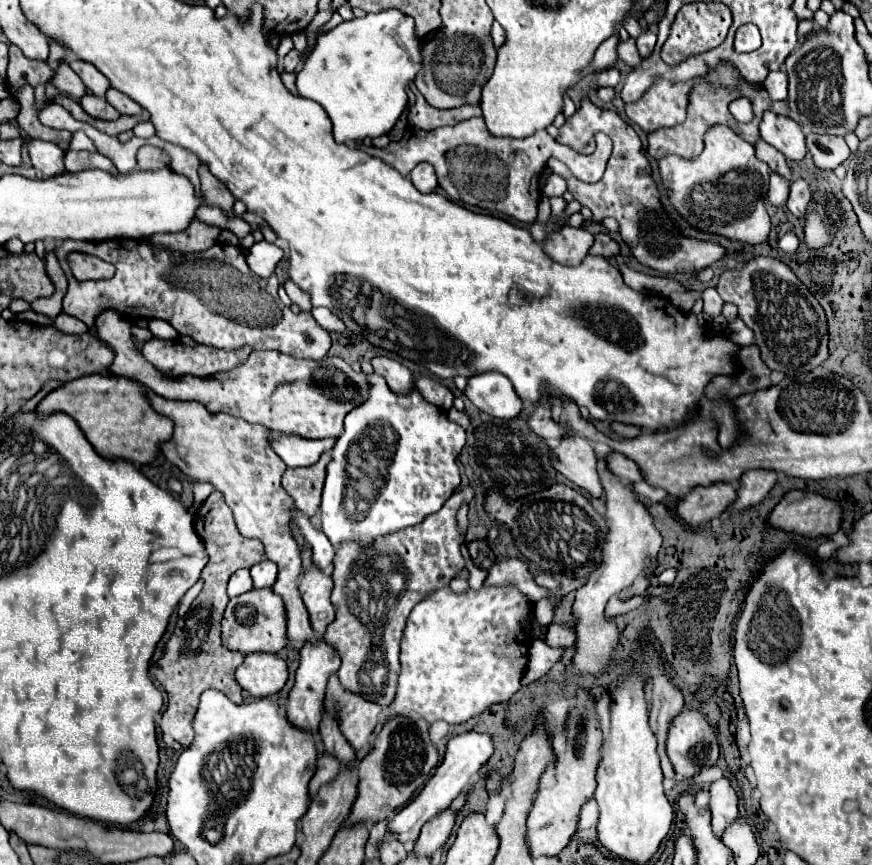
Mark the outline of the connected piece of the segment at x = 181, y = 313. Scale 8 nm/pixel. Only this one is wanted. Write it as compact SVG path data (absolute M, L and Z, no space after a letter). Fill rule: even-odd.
M67 240L55 242L53 252L69 282L63 298L63 312L79 318L88 328L95 326L95 318L103 310L117 308L117 312L121 312L127 320L161 318L167 320L179 334L185 334L199 344L209 344L223 350L251 346L253 350L279 350L295 358L321 360L331 348L329 332L315 322L311 312L307 312L307 316L297 316L279 300L279 282L275 274L261 278L249 270L241 246L217 242L205 252L181 254L171 252L169 248L155 248L147 244L147 240ZM71 250L93 254L105 262L111 262L117 268L115 276L111 280L97 282L75 280L67 264L67 254ZM217 294L223 298L217 300Z

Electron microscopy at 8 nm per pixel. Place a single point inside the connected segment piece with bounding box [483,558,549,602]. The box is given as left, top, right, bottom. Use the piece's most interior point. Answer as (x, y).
(511, 572)

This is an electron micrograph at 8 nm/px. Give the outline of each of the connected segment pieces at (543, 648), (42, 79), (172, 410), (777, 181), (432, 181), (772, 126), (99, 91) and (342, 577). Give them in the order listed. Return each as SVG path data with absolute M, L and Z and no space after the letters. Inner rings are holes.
M533 640L529 645L527 672L523 676L523 686L529 686L531 682L543 678L561 658L563 648L549 648L543 640Z
M9 46L9 68L7 68L7 88L13 92L19 86L28 84L39 86L49 82L53 76L53 70L47 66L47 62L29 60L23 56L23 52L17 46Z
M151 390L149 400L157 412L169 416L175 422L173 438L161 444L165 458L189 478L213 484L213 488L223 494L225 504L233 510L235 526L241 536L261 540L267 558L279 566L279 576L273 592L283 598L287 608L287 636L299 642L317 638L311 628L307 608L297 590L301 556L291 532L291 512L295 506L291 496L281 486L281 476L287 466L271 448L269 428L261 424L249 424L229 414L211 414L199 402L165 400Z
M771 174L771 182L769 182L769 192L767 192L767 198L773 206L781 206L787 202L789 198L789 186L791 182L787 182L783 176L779 174Z
M427 162L417 164L417 166L411 170L409 178L411 178L411 182L415 184L415 188L421 190L421 192L433 192L433 190L437 188L435 170L433 170L433 166L427 164Z
M771 110L765 112L759 124L759 134L767 144L783 152L787 160L803 160L807 154L805 136L801 132L801 126L787 116L779 116Z
M71 60L69 66L73 68L73 72L83 80L83 84L89 88L91 94L95 96L105 96L105 92L109 90L109 80L93 66L93 64L87 64L83 60Z
M471 487L455 492L439 512L429 514L421 524L381 536L369 548L361 548L353 542L339 544L333 558L335 588L331 594L337 618L327 626L325 642L329 642L343 660L337 674L347 690L379 706L389 706L393 702L399 676L399 642L405 620L419 600L447 586L451 578L465 568L455 514L461 502L471 502L474 495ZM395 574L401 576L401 588L395 586L395 580L391 582ZM359 602L365 602L365 622L359 618L359 608L353 608L353 604Z

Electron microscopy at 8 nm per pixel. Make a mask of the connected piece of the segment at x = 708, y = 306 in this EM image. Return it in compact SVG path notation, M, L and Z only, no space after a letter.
M705 288L705 290L703 290L703 302L705 302L705 308L703 308L703 310L705 310L709 316L719 316L719 314L721 314L723 300L721 300L721 296L717 294L715 288Z

